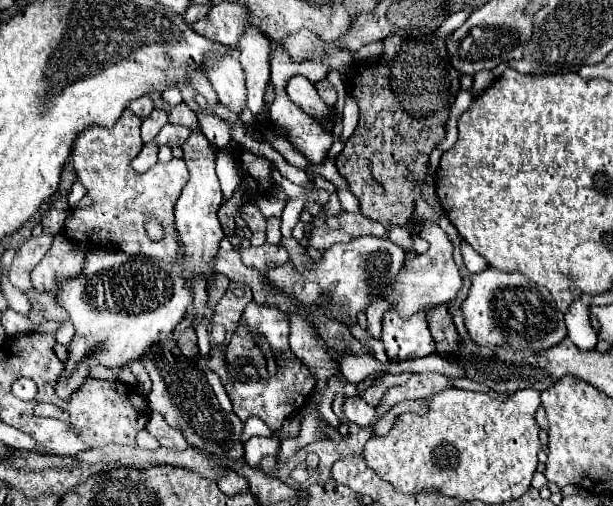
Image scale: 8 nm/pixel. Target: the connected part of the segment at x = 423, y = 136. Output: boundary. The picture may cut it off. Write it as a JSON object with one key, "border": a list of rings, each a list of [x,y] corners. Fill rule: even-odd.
{"border":[[[391,35],[383,41],[383,55],[379,59],[369,61],[369,65],[351,65],[345,77],[349,77],[349,81],[345,83],[347,93],[359,105],[359,123],[337,157],[337,169],[349,181],[351,193],[359,199],[361,213],[365,217],[383,223],[387,229],[391,225],[401,227],[413,217],[417,197],[423,195],[427,201],[437,201],[435,195],[429,195],[423,179],[427,175],[429,153],[445,137],[449,109],[461,89],[461,73],[451,65],[451,61],[447,61],[447,37]]]}

